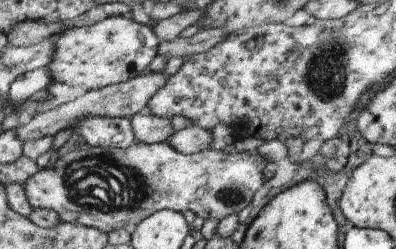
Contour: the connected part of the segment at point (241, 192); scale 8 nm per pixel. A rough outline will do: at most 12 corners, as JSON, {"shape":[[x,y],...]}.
{"shape":[[169,142],[68,152],[35,209],[111,233],[166,209],[222,220],[267,160]]}

